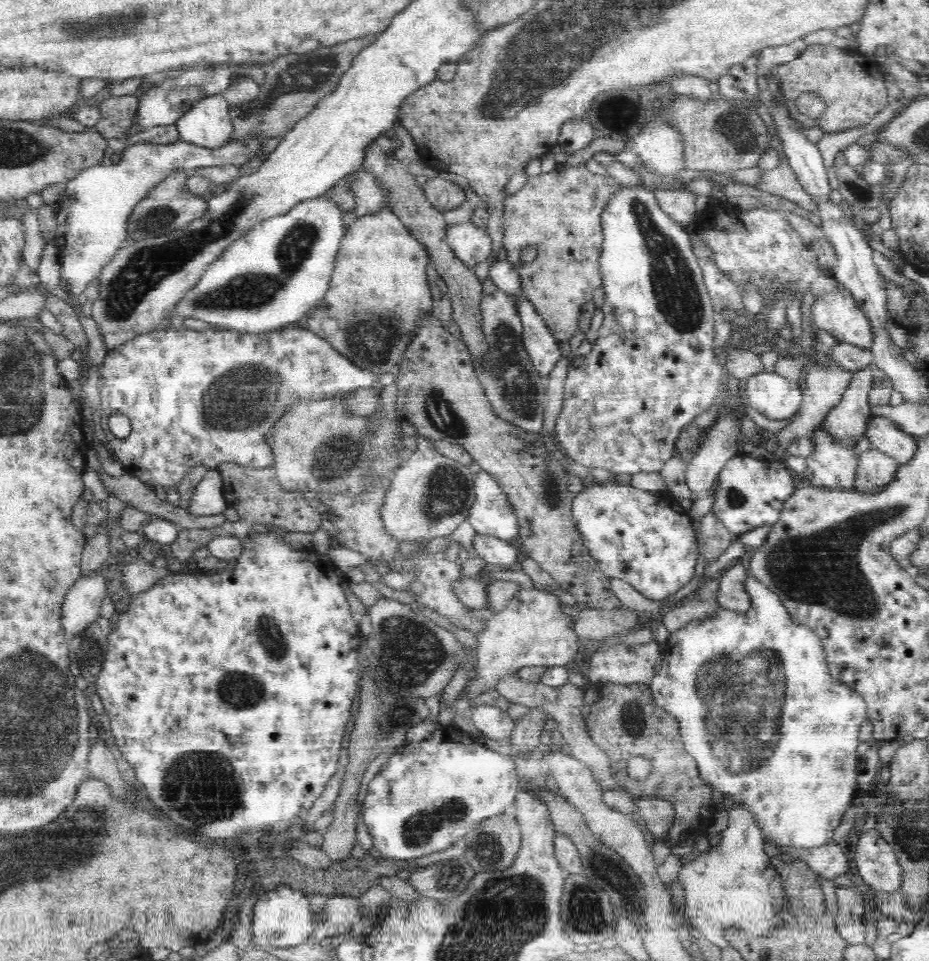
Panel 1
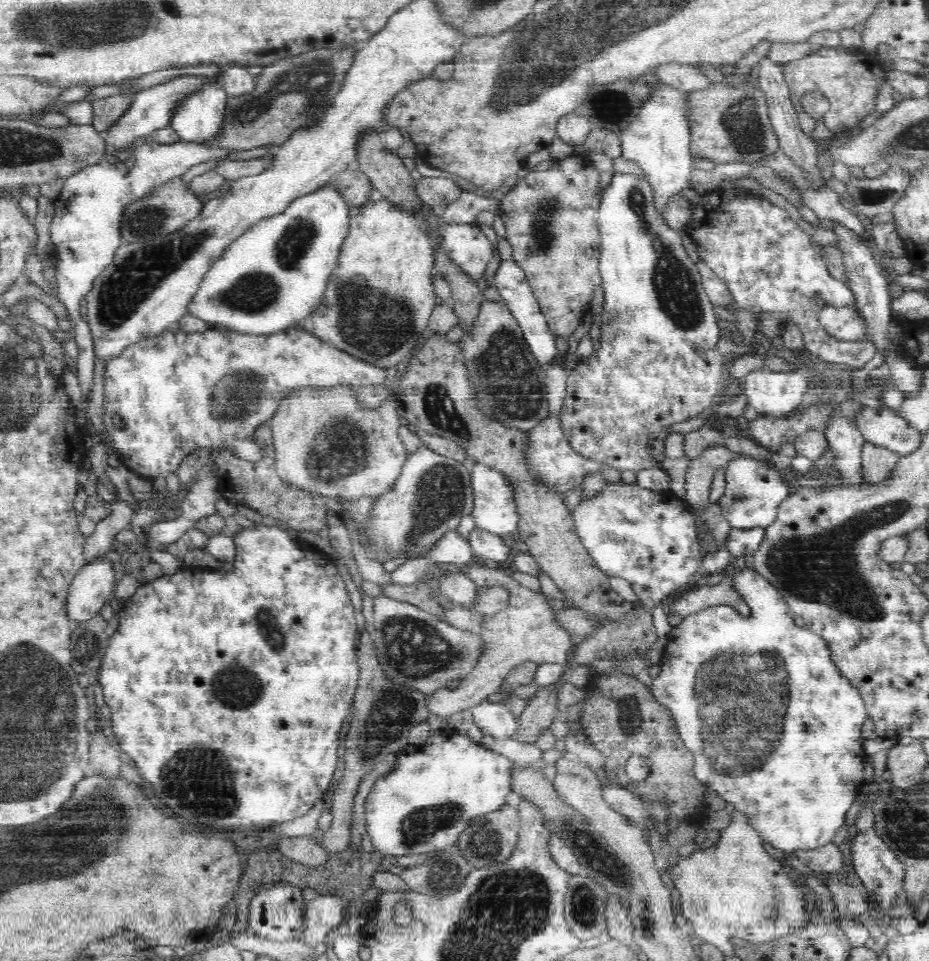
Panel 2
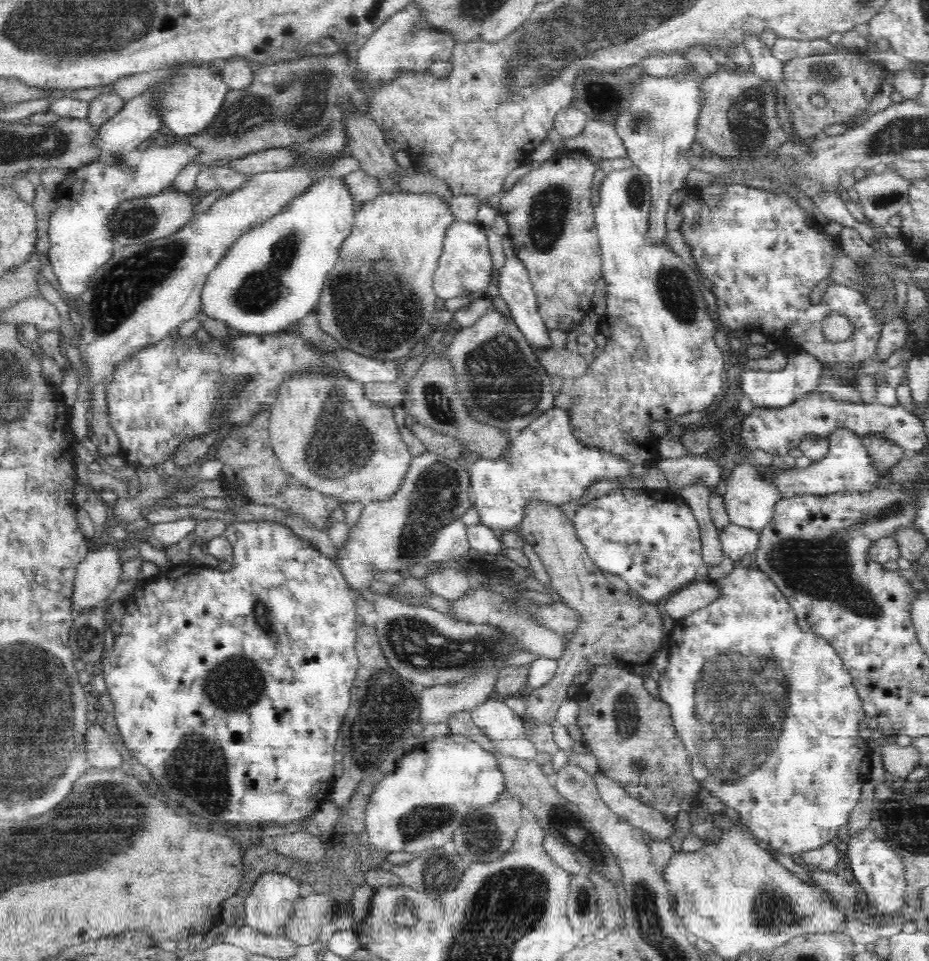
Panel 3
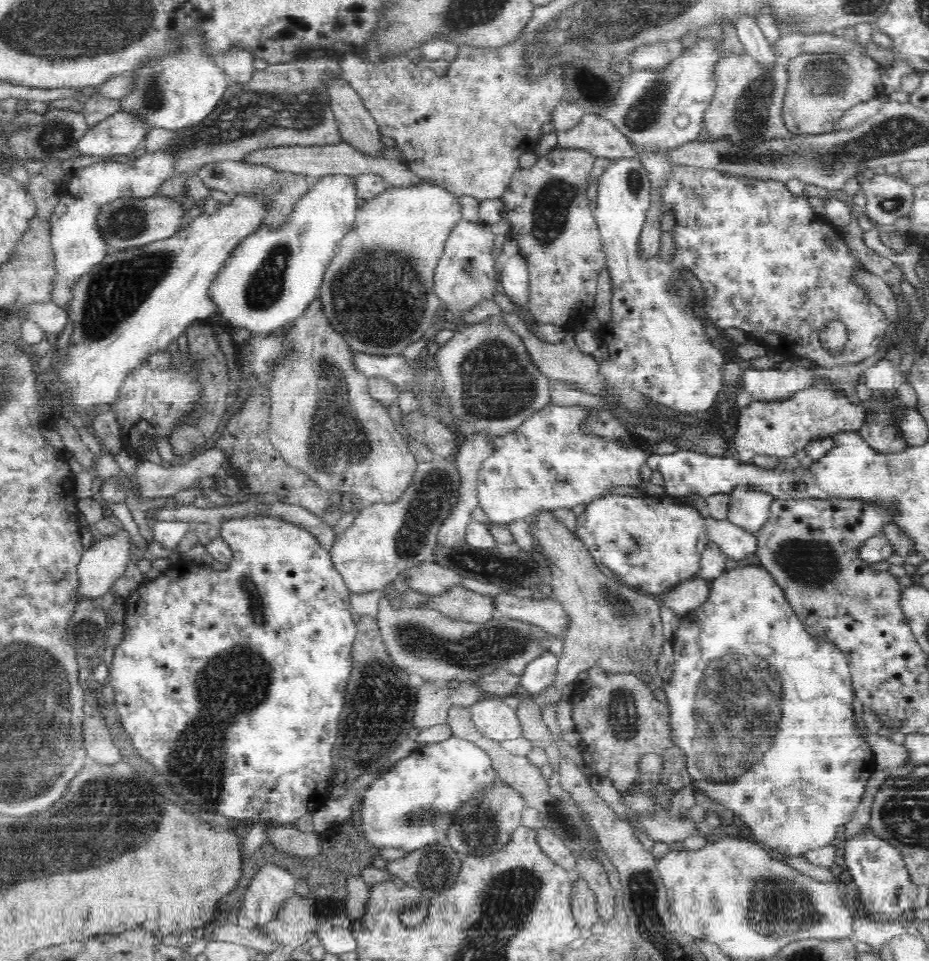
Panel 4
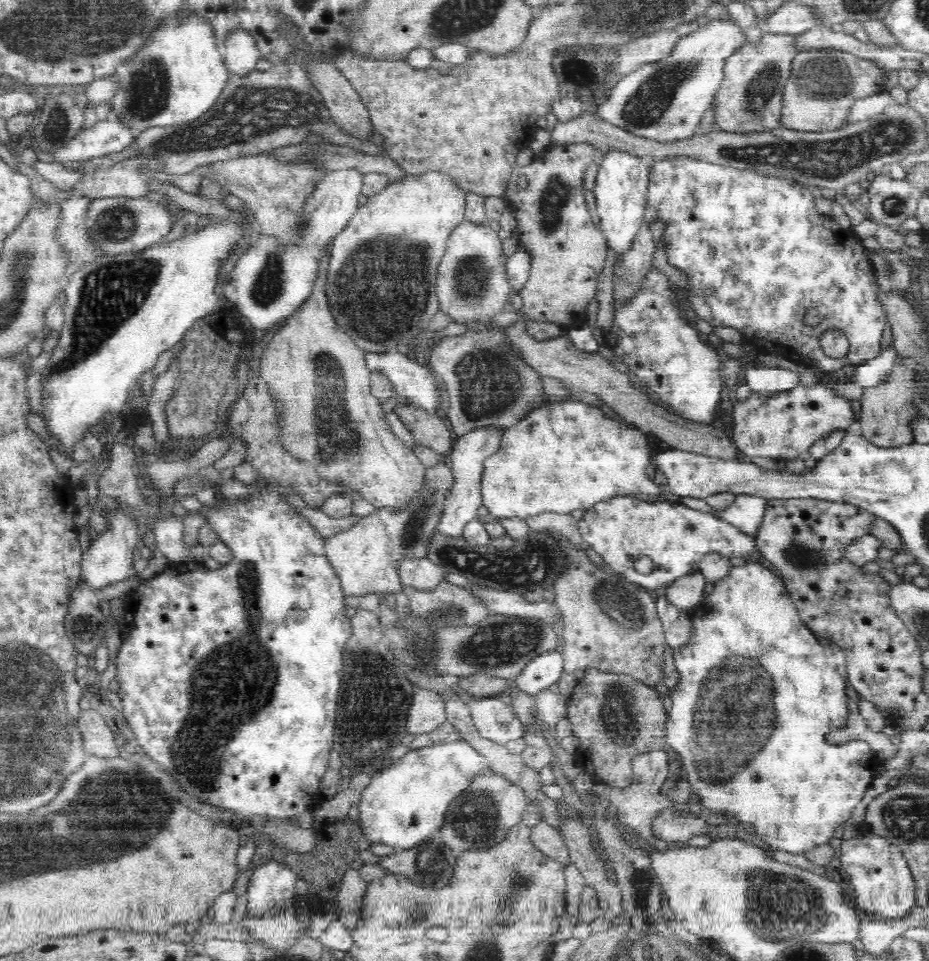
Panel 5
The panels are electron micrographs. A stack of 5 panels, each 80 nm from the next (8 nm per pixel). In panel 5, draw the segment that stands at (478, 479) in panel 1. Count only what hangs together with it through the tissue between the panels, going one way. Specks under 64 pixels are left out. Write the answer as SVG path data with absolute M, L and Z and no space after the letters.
M547 400L533 410L517 426L501 433L498 450L483 462L480 498L490 516L496 521L523 518L545 512L572 512L586 509L604 498L616 495L645 494L660 496L666 492L647 477L646 467L654 454L653 440L638 429L628 427L605 417L601 407L582 401L554 402Z

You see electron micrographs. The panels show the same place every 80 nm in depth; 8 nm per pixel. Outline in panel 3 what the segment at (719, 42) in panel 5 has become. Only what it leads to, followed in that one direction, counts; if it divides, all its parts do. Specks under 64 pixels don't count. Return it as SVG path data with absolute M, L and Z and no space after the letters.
M646 77L631 100L631 108L620 115L615 122L615 131L621 138L626 156L633 160L634 166L649 180L651 186L651 211L649 234L663 236L667 232L665 225L666 212L670 207L670 196L677 190L686 188L686 178L694 168L691 163L690 151L695 142L696 120L698 120L698 88L692 79L676 79Z

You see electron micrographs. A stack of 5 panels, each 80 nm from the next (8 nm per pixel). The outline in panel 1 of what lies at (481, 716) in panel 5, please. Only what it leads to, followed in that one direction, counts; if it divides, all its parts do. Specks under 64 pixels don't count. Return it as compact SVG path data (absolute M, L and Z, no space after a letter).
M480 705L470 709L470 725L479 736L502 744L510 742L515 722L508 712L491 705Z

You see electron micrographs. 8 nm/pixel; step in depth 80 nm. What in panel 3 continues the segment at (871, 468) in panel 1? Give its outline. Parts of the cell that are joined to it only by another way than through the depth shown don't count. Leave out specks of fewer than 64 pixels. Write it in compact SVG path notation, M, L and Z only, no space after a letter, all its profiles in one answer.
M863 437L863 445L868 463L872 465L879 478L882 478L882 474L887 476L889 470L906 454L902 449L874 437Z

